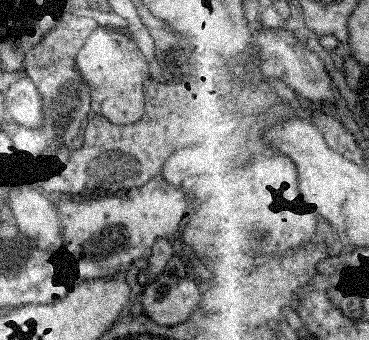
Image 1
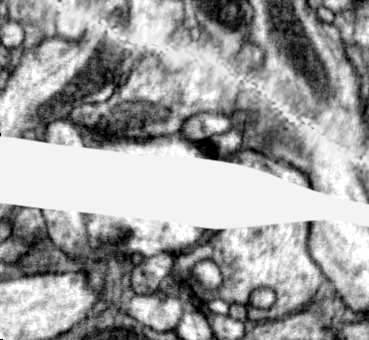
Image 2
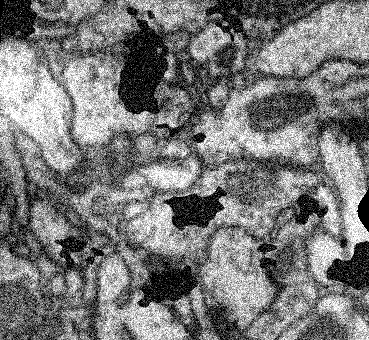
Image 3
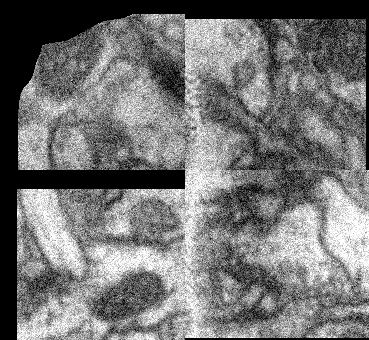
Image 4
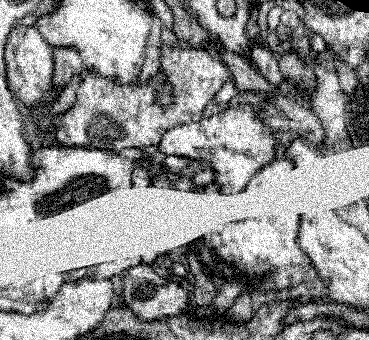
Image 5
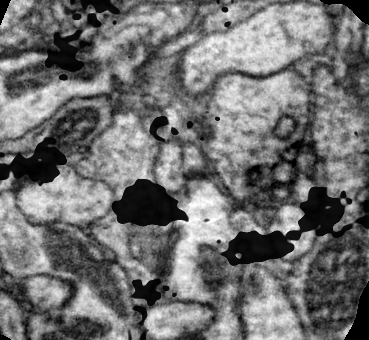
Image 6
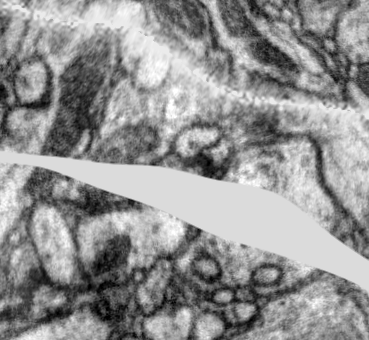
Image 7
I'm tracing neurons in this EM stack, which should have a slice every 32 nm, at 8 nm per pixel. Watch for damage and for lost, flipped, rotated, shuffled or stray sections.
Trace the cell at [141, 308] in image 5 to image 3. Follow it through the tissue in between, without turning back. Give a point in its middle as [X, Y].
[221, 47]

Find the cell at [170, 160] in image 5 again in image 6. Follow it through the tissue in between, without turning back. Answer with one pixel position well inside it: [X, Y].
[192, 157]

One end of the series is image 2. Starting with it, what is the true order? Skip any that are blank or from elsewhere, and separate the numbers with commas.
2, 7, 6, 1, 3, 4, 5

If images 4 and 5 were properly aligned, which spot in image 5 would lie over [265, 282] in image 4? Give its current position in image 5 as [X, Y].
[237, 283]

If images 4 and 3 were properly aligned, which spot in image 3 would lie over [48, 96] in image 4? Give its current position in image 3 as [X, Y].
[341, 313]

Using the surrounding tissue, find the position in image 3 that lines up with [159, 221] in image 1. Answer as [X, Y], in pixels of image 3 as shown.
[216, 123]

